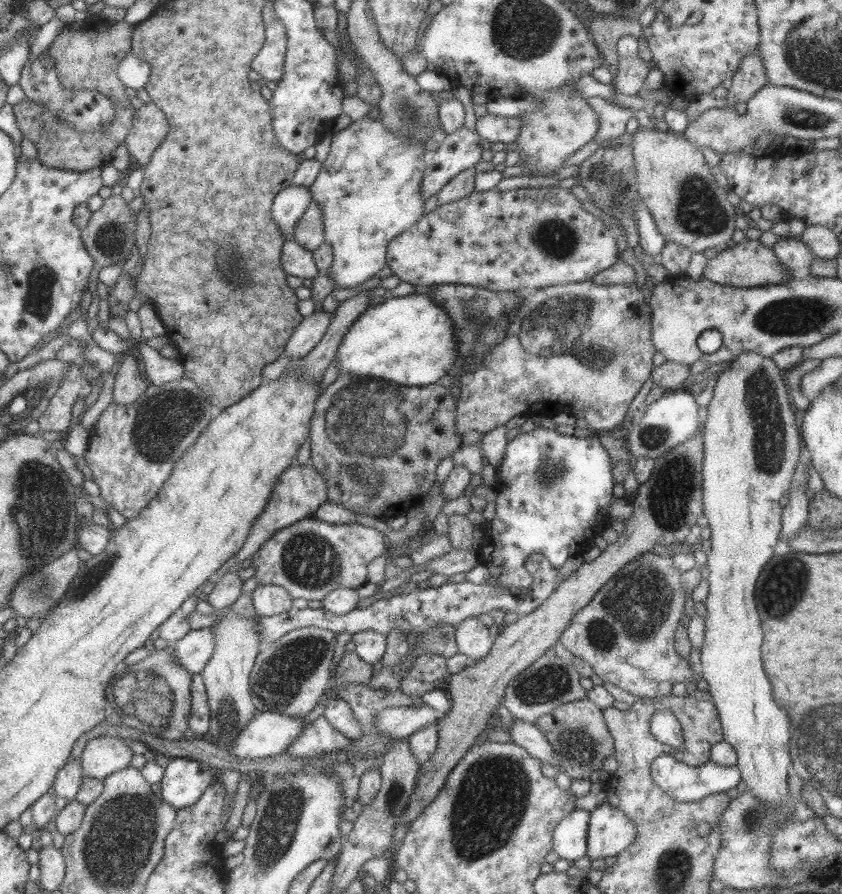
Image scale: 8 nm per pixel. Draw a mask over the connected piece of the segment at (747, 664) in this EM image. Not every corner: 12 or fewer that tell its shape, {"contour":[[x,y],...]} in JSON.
{"contour":[[736,354],[703,426],[706,680],[757,799],[789,797],[755,583],[802,441],[784,372]]}

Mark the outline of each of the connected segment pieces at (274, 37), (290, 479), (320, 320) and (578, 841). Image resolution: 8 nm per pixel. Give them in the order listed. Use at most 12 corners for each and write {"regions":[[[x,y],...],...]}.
{"regions":[[[274,2],[262,11],[264,41],[251,61],[262,82],[279,83],[286,53],[285,28]],[[297,460],[275,481],[242,547],[213,576],[239,570],[270,534],[314,517],[327,485]],[[321,308],[302,317],[285,343],[288,358],[304,357],[328,329]],[[589,811],[555,825],[551,849],[572,862],[586,854]]]}

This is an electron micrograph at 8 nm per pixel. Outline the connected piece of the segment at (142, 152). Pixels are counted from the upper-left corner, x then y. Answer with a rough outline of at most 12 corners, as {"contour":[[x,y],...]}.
{"contour":[[160,108],[134,112],[124,138],[128,154],[143,167],[168,130]]}

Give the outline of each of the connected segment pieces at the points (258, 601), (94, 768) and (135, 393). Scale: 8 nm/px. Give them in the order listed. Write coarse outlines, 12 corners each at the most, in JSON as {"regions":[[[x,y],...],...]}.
{"regions":[[[257,585],[250,593],[259,617],[281,614],[292,607],[279,586]],[[121,737],[87,740],[83,776],[103,780],[129,767],[132,750]],[[129,352],[119,364],[112,399],[131,404],[149,385]]]}

